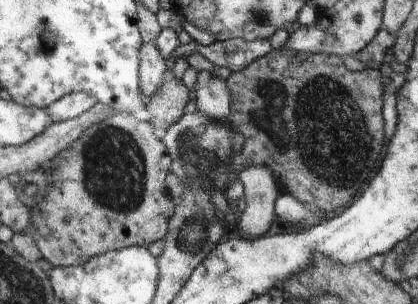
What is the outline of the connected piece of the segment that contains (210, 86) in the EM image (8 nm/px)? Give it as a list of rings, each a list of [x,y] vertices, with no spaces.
[[[199,70],[196,81],[196,105],[210,121],[224,122],[230,115],[230,93],[226,81],[215,72]]]

